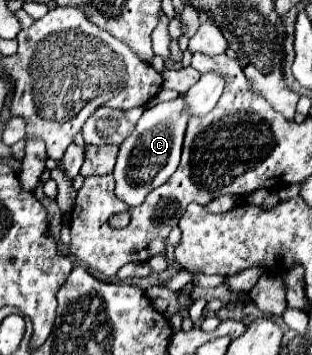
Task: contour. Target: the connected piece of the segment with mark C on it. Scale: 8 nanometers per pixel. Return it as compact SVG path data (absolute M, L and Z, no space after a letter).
M183 95L173 101L145 109L145 113L135 125L135 131L119 145L113 177L115 177L115 195L121 201L125 201L131 207L143 203L149 191L165 183L171 177L171 173L175 173L181 157L181 145L183 145L187 121L189 121L189 113L183 105Z

